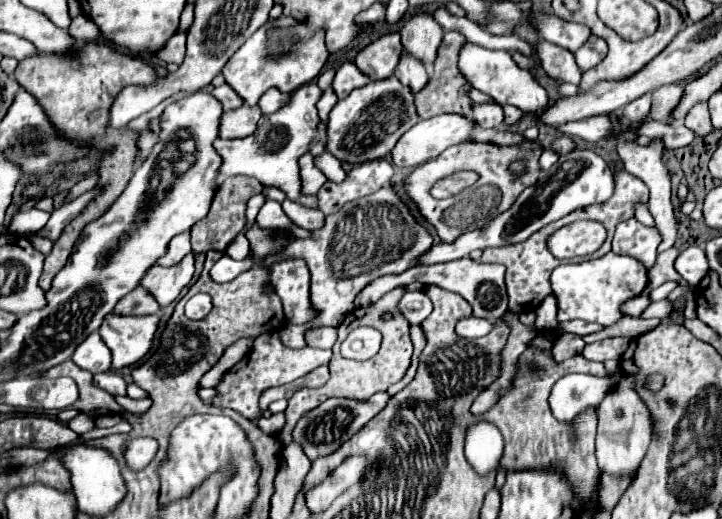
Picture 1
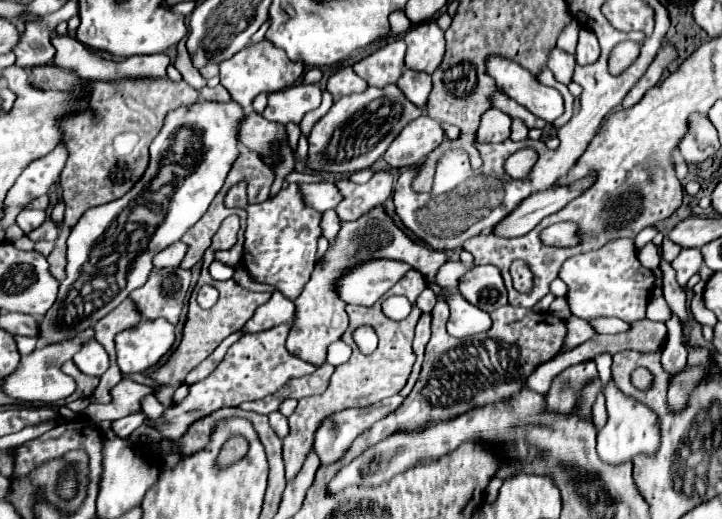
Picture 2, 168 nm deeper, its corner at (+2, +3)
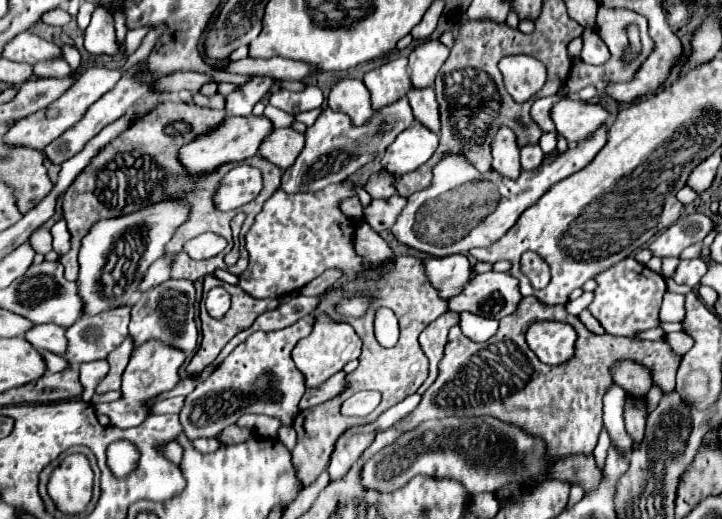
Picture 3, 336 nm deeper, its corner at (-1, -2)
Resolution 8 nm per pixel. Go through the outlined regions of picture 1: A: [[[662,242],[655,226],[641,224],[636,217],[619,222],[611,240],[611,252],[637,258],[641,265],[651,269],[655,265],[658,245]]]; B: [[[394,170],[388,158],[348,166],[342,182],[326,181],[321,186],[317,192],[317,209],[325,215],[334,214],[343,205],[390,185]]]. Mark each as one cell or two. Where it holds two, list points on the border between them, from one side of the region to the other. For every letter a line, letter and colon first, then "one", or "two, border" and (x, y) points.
A: one
B: one

